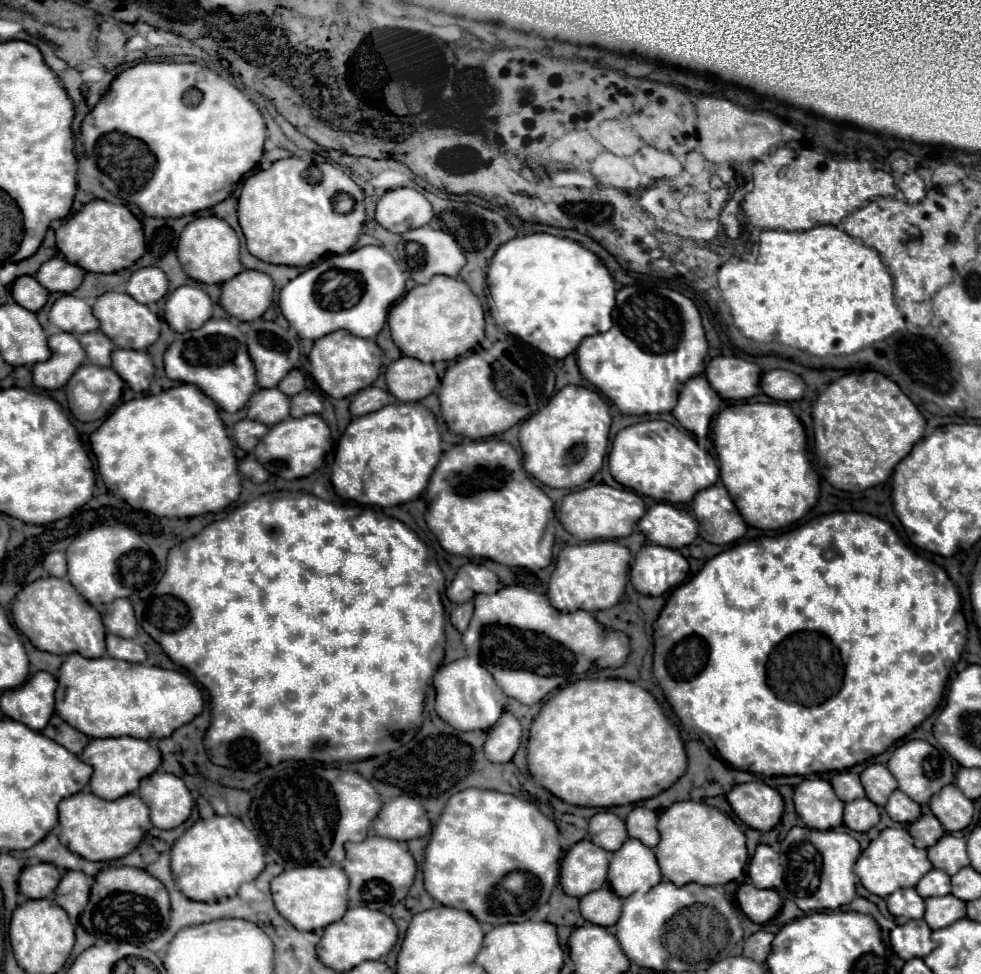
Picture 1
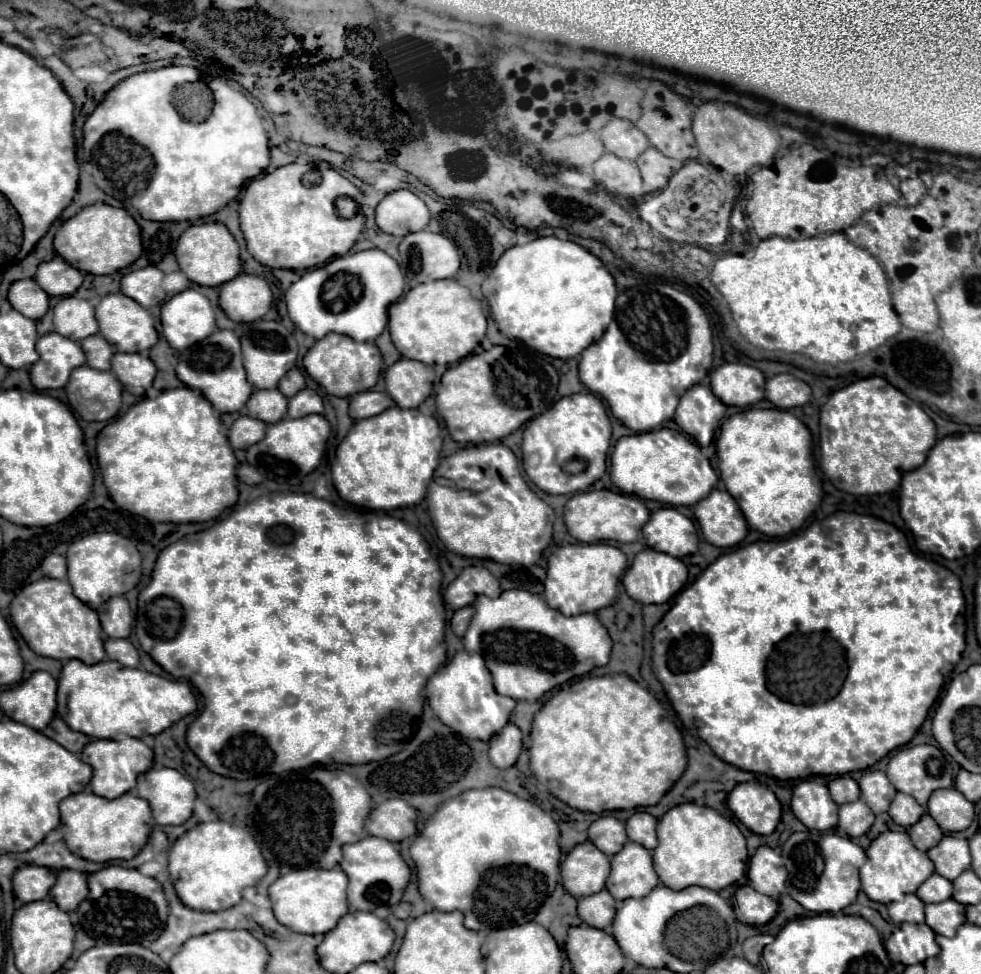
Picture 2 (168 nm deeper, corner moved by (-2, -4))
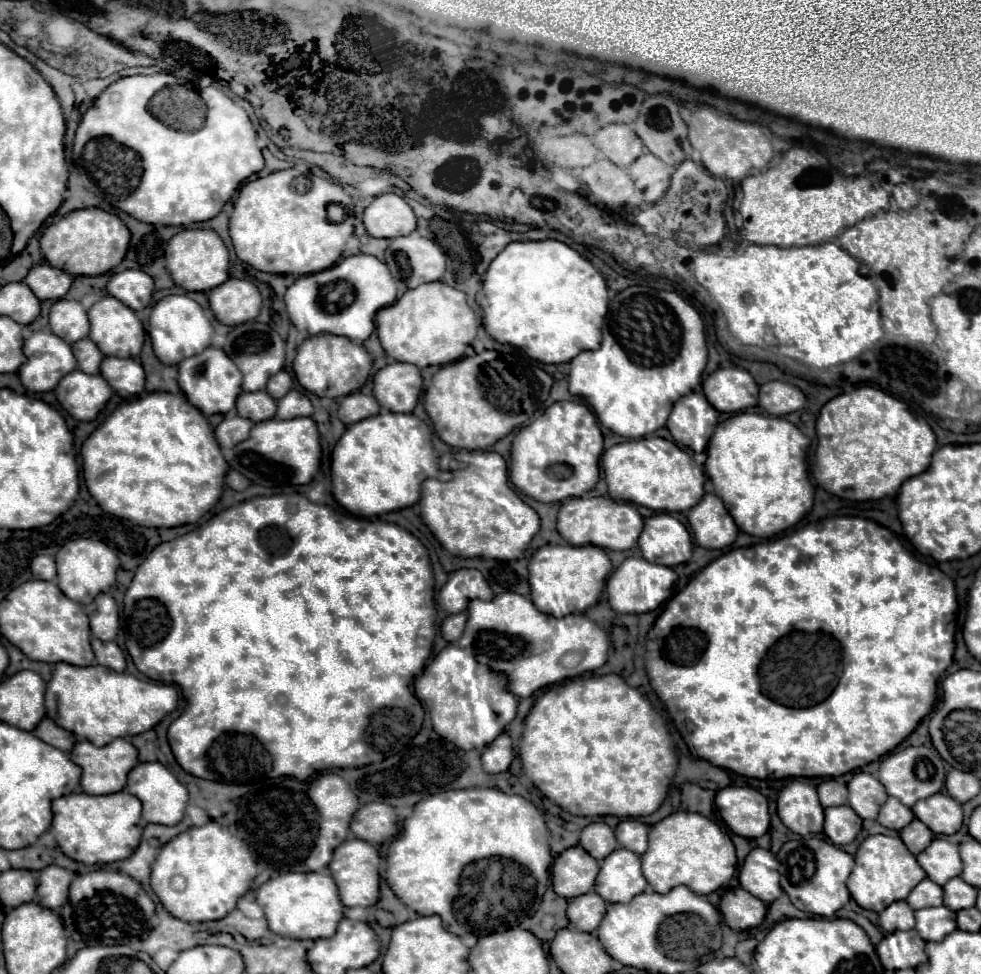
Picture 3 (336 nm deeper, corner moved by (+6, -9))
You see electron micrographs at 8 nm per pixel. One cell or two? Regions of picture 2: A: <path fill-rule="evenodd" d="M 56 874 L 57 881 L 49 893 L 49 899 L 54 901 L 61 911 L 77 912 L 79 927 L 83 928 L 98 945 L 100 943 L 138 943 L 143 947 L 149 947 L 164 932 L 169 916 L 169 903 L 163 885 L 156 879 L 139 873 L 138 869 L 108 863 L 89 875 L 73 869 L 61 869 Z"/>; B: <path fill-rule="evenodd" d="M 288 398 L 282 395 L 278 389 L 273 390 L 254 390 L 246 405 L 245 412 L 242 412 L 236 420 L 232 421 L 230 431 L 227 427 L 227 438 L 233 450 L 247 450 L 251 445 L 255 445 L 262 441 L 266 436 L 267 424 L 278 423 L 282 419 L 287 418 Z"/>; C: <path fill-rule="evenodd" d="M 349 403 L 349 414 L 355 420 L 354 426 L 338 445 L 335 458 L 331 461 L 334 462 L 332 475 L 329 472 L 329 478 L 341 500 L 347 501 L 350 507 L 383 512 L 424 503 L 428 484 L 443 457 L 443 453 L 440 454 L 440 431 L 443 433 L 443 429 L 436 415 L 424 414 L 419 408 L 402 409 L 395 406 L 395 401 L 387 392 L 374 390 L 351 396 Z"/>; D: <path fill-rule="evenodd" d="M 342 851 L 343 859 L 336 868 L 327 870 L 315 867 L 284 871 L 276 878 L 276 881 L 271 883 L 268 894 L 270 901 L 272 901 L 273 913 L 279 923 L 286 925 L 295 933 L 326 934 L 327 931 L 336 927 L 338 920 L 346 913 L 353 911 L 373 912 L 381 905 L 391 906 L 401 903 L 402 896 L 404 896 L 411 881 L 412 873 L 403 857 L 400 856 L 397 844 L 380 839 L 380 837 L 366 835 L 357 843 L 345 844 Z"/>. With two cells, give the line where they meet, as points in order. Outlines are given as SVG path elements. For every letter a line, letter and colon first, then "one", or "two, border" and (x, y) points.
A: two, border (88, 875), (86, 877), (88, 892), (85, 899), (77, 907), (77, 911)
B: two, border (245, 412), (252, 418), (262, 420), (266, 424)
C: two, border (394, 406), (392, 405), (378, 414), (355, 420)
D: two, border (338, 867), (343, 871), (348, 880), (346, 883), (346, 901), (349, 911)

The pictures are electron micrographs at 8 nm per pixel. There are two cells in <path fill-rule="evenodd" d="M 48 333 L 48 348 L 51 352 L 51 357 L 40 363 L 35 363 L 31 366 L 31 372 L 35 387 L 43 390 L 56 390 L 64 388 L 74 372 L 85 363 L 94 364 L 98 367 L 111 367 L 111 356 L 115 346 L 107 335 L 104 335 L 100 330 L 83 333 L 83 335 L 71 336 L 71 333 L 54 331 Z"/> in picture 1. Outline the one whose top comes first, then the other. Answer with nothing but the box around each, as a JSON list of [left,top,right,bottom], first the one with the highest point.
[[78,330,115,367],[30,331,87,390]]

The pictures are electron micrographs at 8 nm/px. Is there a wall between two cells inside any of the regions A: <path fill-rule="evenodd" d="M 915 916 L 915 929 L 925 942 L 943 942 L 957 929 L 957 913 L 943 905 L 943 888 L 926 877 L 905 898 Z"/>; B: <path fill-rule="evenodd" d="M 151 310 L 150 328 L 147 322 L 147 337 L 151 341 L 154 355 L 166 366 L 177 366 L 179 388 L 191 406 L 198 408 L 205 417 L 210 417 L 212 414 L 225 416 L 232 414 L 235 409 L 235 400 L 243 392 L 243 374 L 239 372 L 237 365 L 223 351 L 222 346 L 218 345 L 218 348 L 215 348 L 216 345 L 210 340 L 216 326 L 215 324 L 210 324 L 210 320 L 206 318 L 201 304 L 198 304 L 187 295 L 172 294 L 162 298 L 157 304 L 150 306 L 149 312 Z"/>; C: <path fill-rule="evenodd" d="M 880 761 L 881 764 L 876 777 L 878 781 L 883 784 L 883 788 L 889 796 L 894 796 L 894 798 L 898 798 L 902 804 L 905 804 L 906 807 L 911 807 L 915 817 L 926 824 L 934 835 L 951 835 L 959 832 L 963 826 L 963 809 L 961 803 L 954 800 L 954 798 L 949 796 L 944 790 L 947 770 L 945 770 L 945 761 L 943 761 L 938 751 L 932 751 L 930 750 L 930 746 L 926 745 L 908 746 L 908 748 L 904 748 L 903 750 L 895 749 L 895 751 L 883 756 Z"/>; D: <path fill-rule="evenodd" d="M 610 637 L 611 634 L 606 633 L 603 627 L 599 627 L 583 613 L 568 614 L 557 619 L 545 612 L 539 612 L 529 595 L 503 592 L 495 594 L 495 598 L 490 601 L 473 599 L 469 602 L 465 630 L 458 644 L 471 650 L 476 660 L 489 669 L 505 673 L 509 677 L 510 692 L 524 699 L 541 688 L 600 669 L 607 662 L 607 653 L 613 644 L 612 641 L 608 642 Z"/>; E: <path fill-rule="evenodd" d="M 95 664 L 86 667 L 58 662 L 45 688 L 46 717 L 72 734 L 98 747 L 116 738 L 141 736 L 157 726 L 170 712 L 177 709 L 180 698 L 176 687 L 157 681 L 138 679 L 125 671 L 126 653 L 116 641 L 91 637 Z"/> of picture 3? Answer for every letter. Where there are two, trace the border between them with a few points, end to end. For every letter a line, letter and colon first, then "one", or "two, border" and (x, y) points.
A: two, border (942, 905), (921, 907), (915, 910)
B: two, border (212, 344), (202, 351), (187, 356), (176, 365)
C: two, border (943, 790), (918, 800), (911, 807)
D: one
E: two, border (95, 663), (97, 662), (119, 672), (124, 671)

